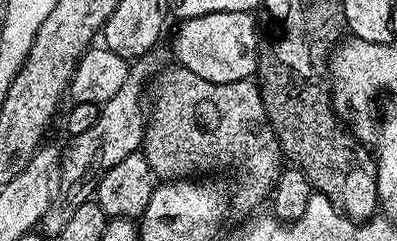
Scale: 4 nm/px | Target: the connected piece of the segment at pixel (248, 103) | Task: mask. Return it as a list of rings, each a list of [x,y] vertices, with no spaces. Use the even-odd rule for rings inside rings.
[[[180,66],[166,67],[152,81],[143,151],[154,177],[161,182],[205,174],[208,168],[233,168],[233,176],[237,179],[237,196],[234,195],[233,204],[244,214],[260,209],[257,207],[270,199],[283,169],[283,153],[256,83],[252,79],[226,84],[207,82],[207,78],[199,78],[199,74],[191,74],[191,70]]]

